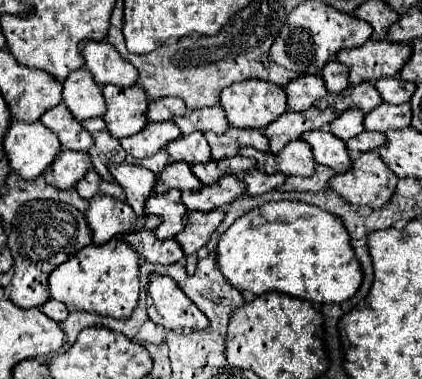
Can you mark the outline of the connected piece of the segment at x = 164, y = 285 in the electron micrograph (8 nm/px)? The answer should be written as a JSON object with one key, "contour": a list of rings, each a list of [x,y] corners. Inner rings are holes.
{"contour":[[[150,275],[148,293],[154,303],[156,313],[150,311],[150,315],[156,325],[162,325],[170,331],[204,331],[208,327],[208,317],[184,295],[172,277]]]}

